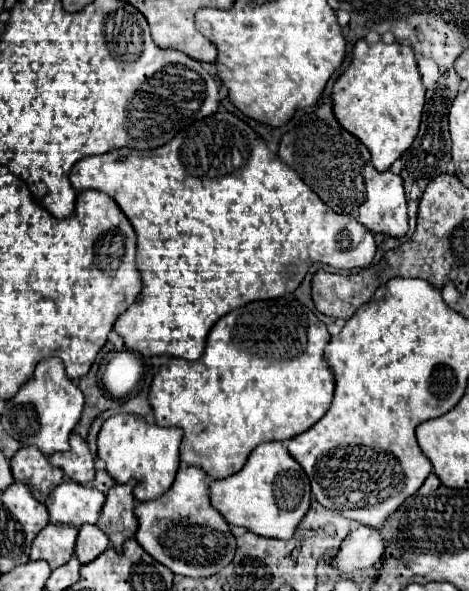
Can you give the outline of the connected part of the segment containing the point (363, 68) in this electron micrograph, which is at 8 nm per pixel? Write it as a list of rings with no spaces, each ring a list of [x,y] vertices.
[[[359,40],[353,48],[353,64],[335,82],[331,100],[337,122],[369,148],[373,166],[379,172],[389,170],[413,144],[425,104],[425,86],[413,48],[399,42],[385,44],[379,40],[369,44]]]

